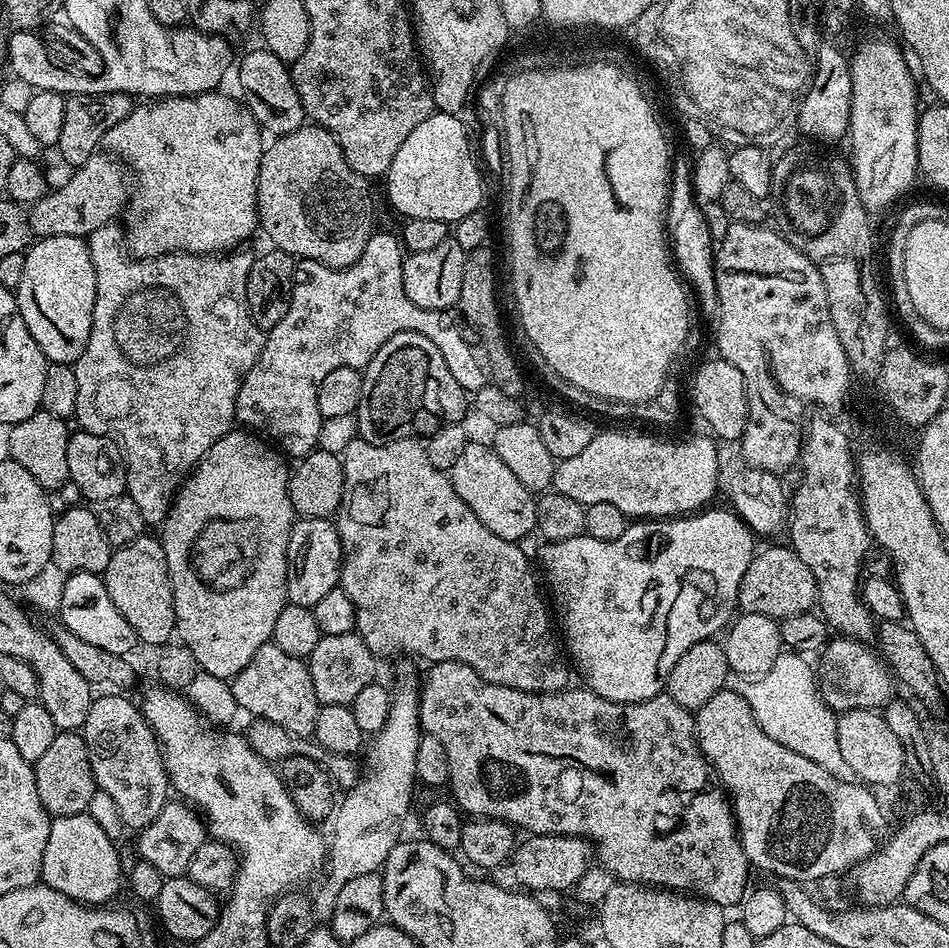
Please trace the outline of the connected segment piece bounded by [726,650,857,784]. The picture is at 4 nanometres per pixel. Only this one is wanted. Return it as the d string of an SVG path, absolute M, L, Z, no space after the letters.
M784 650L764 677L747 680L729 672L726 686L746 698L758 726L762 726L774 742L782 742L786 750L794 750L802 754L802 758L818 762L818 766L822 766L822 770L830 770L834 778L855 784L854 770L850 770L850 765L842 758L842 750L838 750L837 713L822 698L817 669L813 665L811 668L804 660L807 659L801 653Z

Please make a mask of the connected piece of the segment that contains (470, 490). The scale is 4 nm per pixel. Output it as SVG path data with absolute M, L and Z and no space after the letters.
M465 443L464 448L454 458L454 466L450 469L450 479L458 498L478 514L478 518L498 538L506 538L517 542L523 541L523 536L533 535L536 526L536 501L537 497L517 476L507 468L502 458L494 454L494 450L487 443Z

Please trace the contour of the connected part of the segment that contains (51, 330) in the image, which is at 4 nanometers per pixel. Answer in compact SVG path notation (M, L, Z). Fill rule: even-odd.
M45 236L37 239L24 252L24 261L26 266L22 270L22 282L15 288L14 295L26 322L26 330L30 330L34 342L38 342L42 354L49 362L75 365L82 350L86 350L86 342L90 342L90 326L94 318L96 275L94 262L90 262L88 241L78 236Z

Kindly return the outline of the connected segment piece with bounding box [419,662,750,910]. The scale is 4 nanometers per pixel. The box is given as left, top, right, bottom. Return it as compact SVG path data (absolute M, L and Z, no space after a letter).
M438 662L429 669L424 686L419 689L419 726L423 735L438 738L438 742L442 742L442 747L446 750L446 759L450 761L448 784L452 788L451 799L461 813L472 818L505 820L513 828L525 828L525 833L537 836L579 836L591 845L595 859L596 856L600 859L597 861L604 869L612 873L617 881L626 884L683 890L685 893L713 900L725 910L731 909L731 904L739 905L743 901L750 888L750 865L736 827L736 814L728 793L718 783L712 771L708 757L702 754L700 743L696 740L696 717L689 709L678 706L678 702L674 702L674 698L666 694L642 702L623 704L610 702L588 691L584 686L572 686L563 692L523 692L492 684L462 662Z

